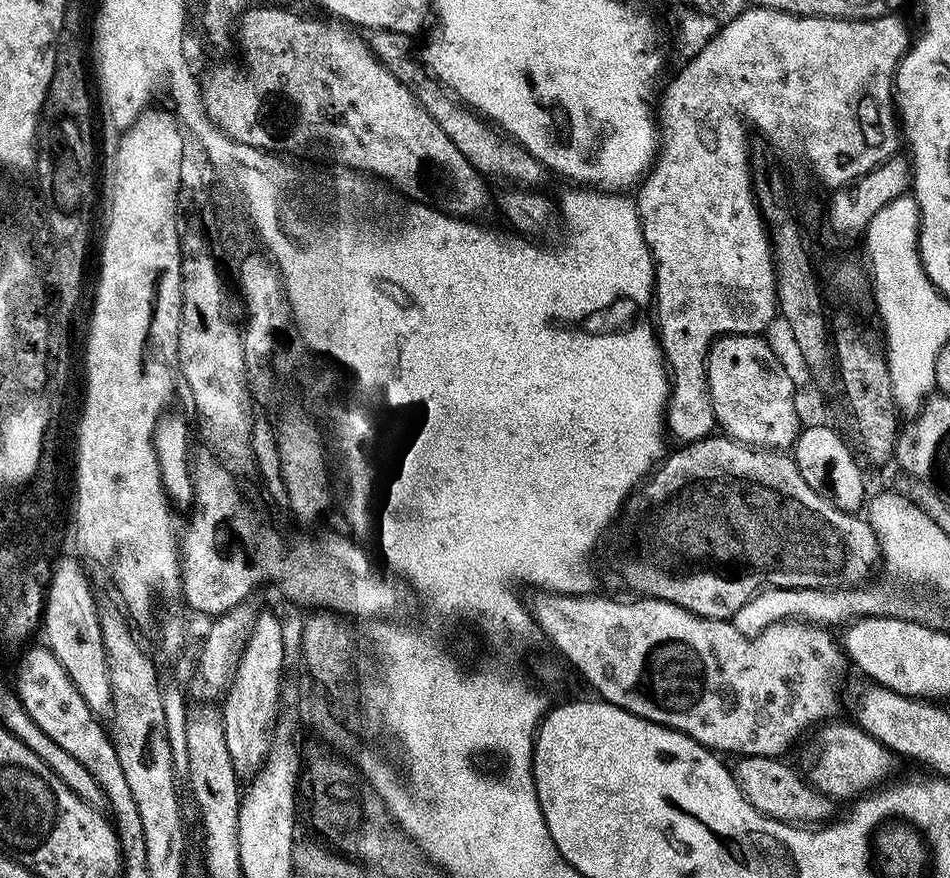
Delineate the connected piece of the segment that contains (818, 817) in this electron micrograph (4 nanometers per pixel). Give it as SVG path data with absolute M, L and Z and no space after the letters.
M742 756L735 761L737 763L734 764L736 784L742 790L746 802L750 802L750 806L754 806L754 810L758 810L763 816L769 816L775 820L799 822L804 826L816 826L827 821L831 817L828 815L832 812L833 798L817 792L805 777L799 771L796 773L786 761L787 759L775 756Z

